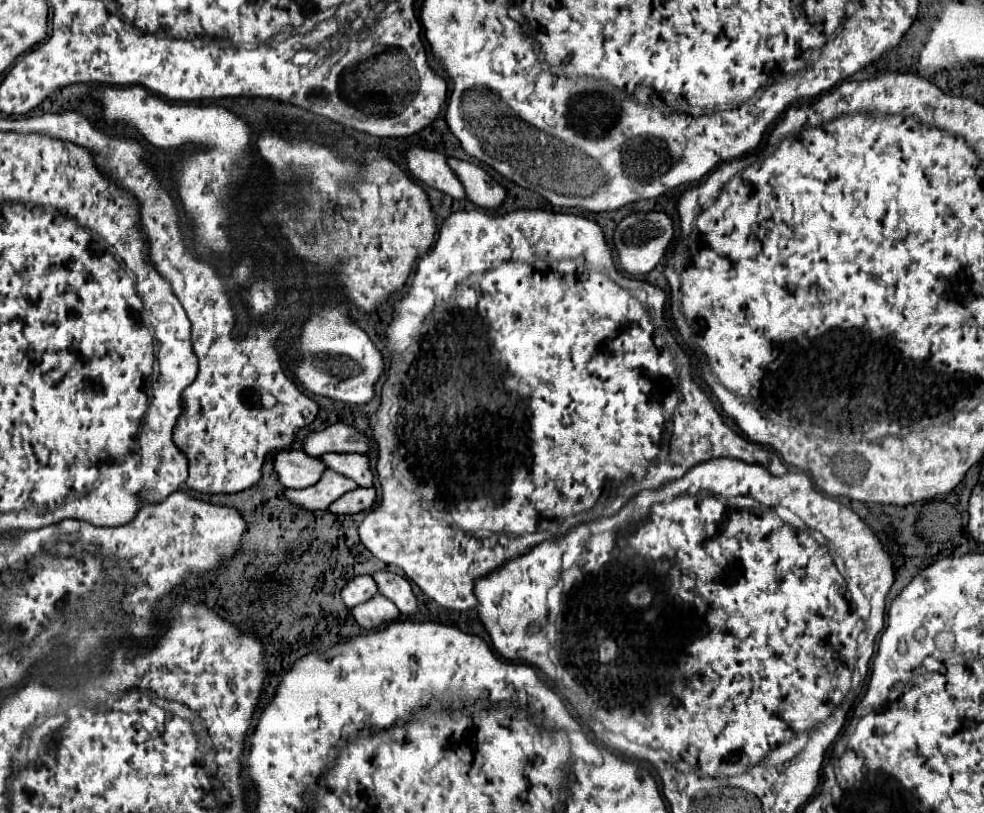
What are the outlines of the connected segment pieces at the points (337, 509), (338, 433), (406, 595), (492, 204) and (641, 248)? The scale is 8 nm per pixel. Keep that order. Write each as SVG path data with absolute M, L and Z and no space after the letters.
M357 487L349 493L345 493L343 497L339 497L337 501L333 501L329 505L329 511L335 515L347 515L347 513L359 513L365 509L371 509L375 503L375 489L369 487Z
M335 423L323 431L313 431L303 439L303 451L311 457L321 457L329 451L335 453L367 453L367 437L357 433L353 427Z
M377 571L371 575L379 587L379 593L389 597L397 609L401 613L413 613L417 603L415 603L415 595L411 591L411 585L405 577L397 575L397 573L389 573L389 571Z
M455 157L447 159L453 173L457 173L465 195L471 203L483 207L483 209L497 209L505 199L505 189L489 177L479 165L473 165L469 161L459 161Z
M649 211L649 213L633 213L629 217L625 217L615 231L613 237L613 245L619 253L619 263L623 267L625 273L629 275L643 275L649 273L651 269L655 269L661 259L665 257L671 241L675 235L675 227L673 227L673 219L669 213L663 211Z

